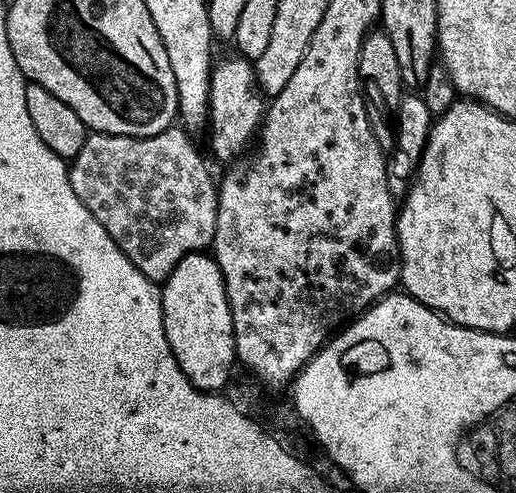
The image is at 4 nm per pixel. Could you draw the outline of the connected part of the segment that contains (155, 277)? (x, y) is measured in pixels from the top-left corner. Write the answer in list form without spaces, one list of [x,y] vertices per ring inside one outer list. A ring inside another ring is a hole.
[[[168,128],[148,138],[130,138],[129,136],[121,136],[120,134],[96,134],[91,132],[88,133],[81,152],[77,152],[77,156],[69,166],[71,187],[75,195],[83,201],[85,208],[89,208],[89,212],[95,219],[103,225],[109,237],[123,249],[127,259],[129,259],[146,278],[153,280],[157,284],[166,282],[168,276],[173,272],[173,268],[177,268],[177,264],[186,254],[206,251],[215,240],[217,208],[219,207],[217,182],[216,179],[211,179],[211,174],[207,171],[207,166],[203,163],[203,158],[199,155],[198,148],[191,143],[191,138],[192,135],[182,128]]]

